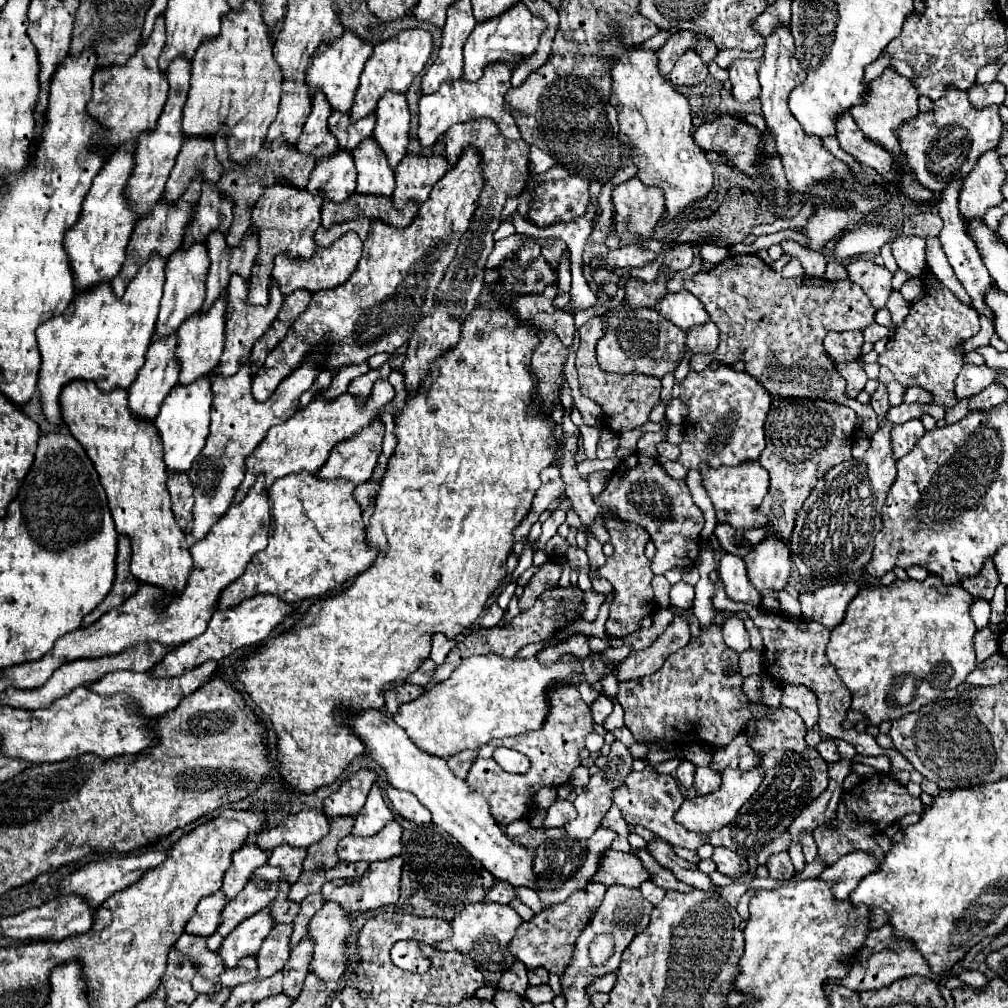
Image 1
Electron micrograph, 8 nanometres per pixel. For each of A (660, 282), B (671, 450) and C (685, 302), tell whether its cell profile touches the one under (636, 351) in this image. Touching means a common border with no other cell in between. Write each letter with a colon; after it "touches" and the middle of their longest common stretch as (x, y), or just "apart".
A: touches (637, 305)
B: apart
C: touches (667, 319)

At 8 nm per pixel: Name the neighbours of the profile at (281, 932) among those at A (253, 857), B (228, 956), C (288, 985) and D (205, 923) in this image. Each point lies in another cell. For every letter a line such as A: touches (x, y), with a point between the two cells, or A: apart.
A: apart
B: touches (263, 940)
C: touches (286, 960)
D: apart

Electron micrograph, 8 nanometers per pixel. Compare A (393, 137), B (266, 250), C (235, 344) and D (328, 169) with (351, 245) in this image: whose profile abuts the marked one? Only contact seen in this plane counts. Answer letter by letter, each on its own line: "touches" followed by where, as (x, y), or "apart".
A: apart
B: touches (292, 255)
C: touches (278, 285)
D: apart

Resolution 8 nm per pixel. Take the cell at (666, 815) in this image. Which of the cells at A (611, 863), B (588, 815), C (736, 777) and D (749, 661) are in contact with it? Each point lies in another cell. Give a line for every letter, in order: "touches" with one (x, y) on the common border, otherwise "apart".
A: apart
B: touches (620, 786)
C: touches (683, 825)
D: apart

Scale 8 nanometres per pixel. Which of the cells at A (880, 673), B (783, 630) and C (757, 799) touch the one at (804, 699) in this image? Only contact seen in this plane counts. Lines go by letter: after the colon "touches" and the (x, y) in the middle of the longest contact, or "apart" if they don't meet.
A: apart
B: touches (809, 690)
C: touches (797, 712)

